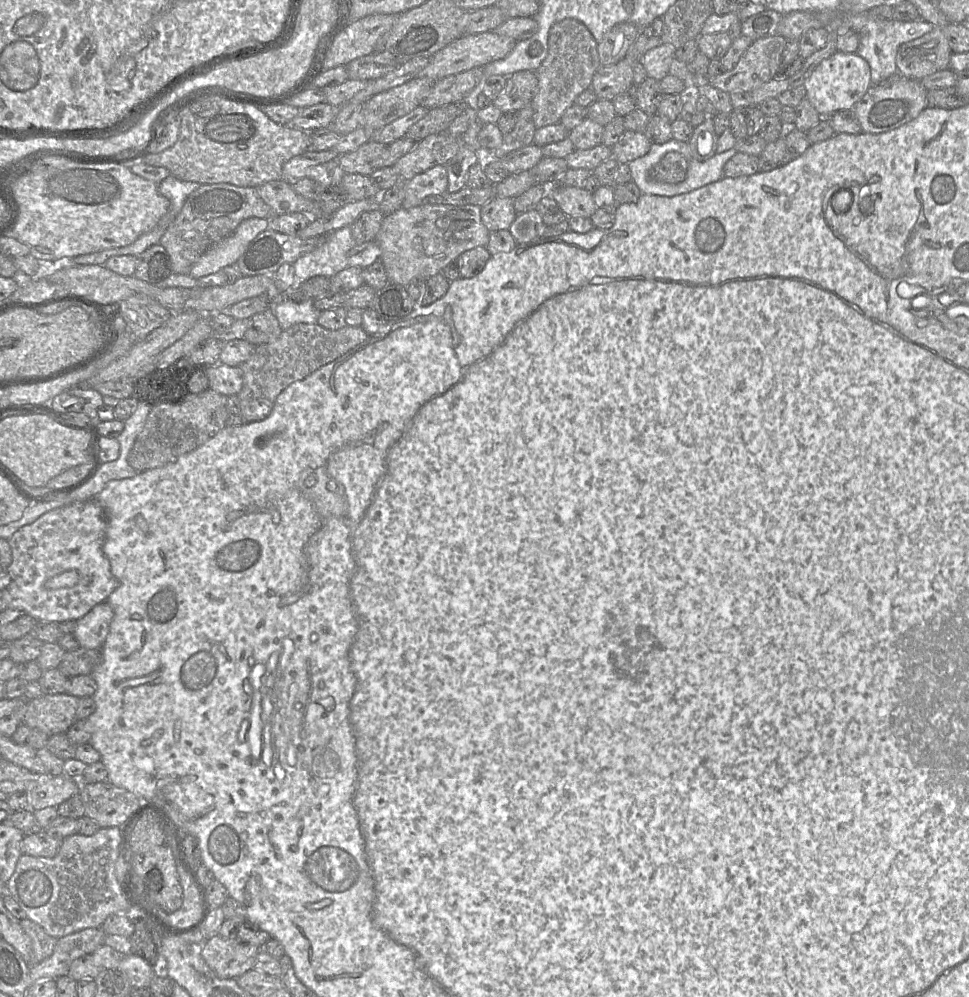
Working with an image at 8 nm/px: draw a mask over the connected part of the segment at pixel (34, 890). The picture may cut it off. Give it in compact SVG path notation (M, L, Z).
M119 827L100 828L91 836L66 837L55 857L22 854L6 884L6 893L18 903L26 918L58 939L83 929L101 927L111 914L133 914L116 877L119 836Z

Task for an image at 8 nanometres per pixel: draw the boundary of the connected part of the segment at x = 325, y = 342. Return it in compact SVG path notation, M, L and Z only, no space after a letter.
M298 323L273 342L256 346L251 356L240 366L243 385L238 393L240 415L247 422L264 420L271 413L277 397L292 383L300 381L322 366L345 356L363 344L368 334L361 326L344 326L329 330L316 324Z

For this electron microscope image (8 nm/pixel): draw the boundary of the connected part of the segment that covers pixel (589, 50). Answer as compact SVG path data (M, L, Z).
M565 18L555 22L549 31L548 55L536 70L538 88L531 100L536 129L560 122L576 97L591 87L593 76L601 66L597 47L594 36L581 20Z

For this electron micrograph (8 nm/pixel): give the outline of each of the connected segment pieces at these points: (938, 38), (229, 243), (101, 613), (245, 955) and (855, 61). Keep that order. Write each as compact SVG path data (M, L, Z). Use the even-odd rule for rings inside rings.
M942 28L901 44L896 54L898 74L921 80L937 71L948 69L952 55Z
M249 218L225 239L210 247L191 267L189 276L196 280L237 263L248 244L270 228L270 220Z
M104 601L78 619L73 634L78 640L79 646L100 650L108 635L113 617L114 611L111 605Z
M217 934L203 943L202 957L219 978L238 979L254 967L259 951L260 947Z
M837 51L823 60L804 82L806 98L809 99L822 118L838 111L853 109L871 85L868 62L857 53L841 51Z

